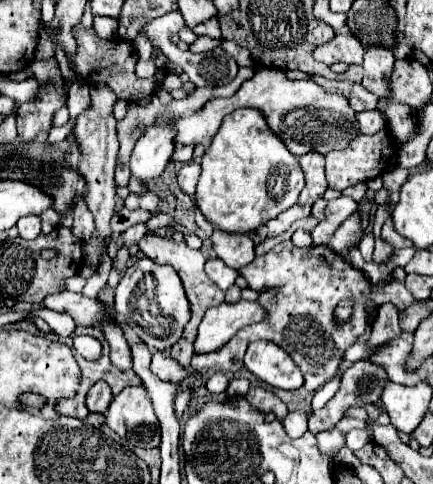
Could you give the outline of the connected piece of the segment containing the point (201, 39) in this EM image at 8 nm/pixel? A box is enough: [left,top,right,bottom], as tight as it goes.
[189,36,223,53]

